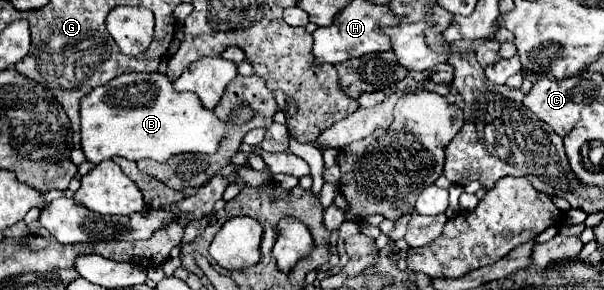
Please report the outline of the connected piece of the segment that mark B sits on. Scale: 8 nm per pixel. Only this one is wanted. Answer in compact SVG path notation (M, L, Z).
M131 72L131 74L121 74L113 78L111 82L97 86L91 94L87 94L81 100L81 146L93 164L109 160L113 156L123 156L127 160L155 160L155 162L167 162L169 158L177 154L191 154L191 152L203 152L203 154L213 154L219 146L219 142L227 136L227 130L231 126L245 124L255 116L255 110L247 104L241 102L233 112L229 114L229 120L223 122L215 116L215 110L203 108L199 98L193 92L177 92L173 88L173 80L167 78L161 72Z

